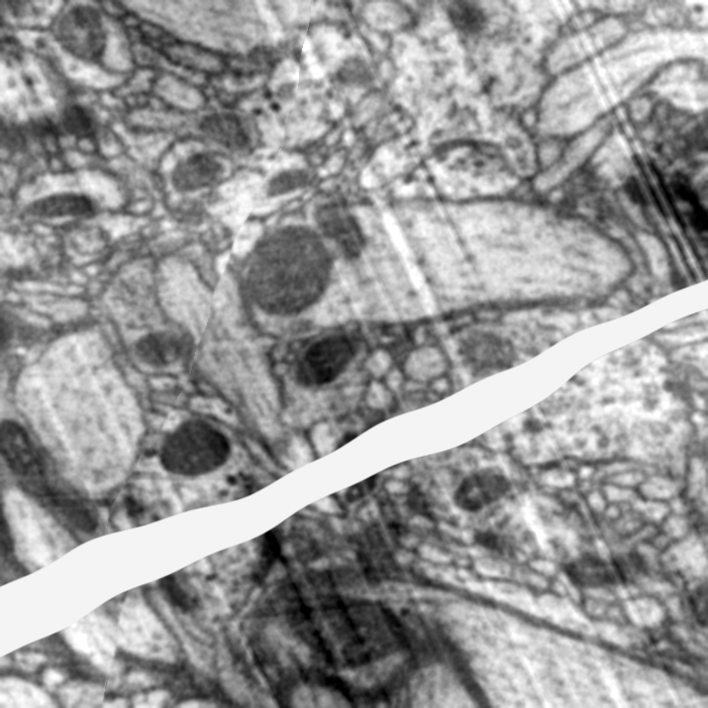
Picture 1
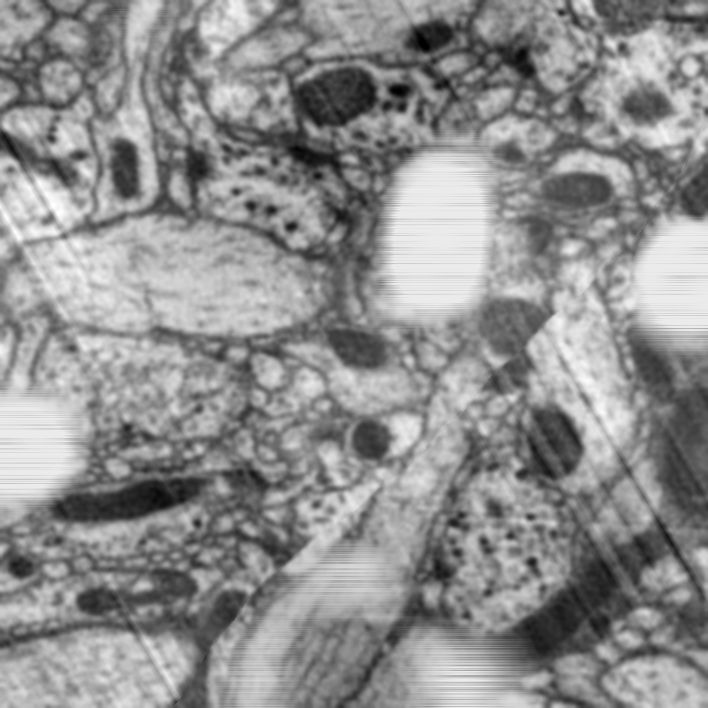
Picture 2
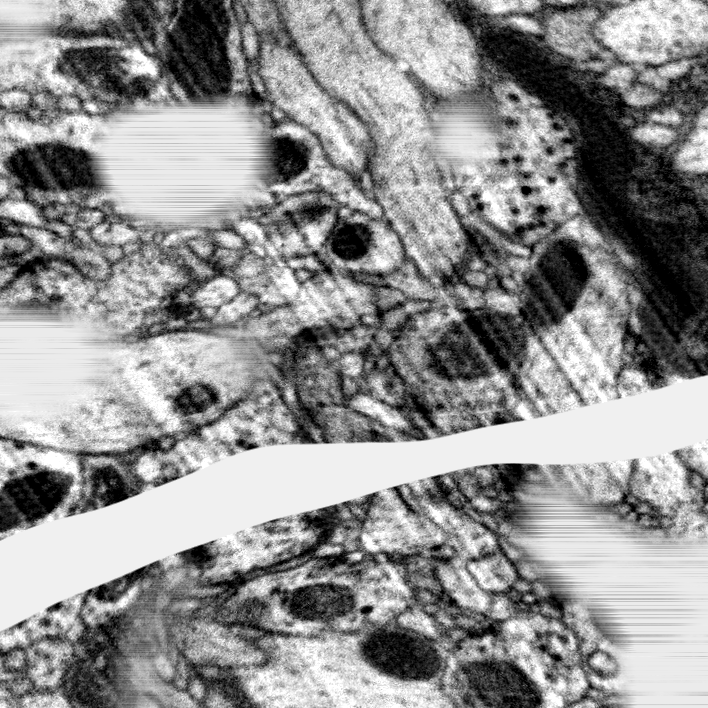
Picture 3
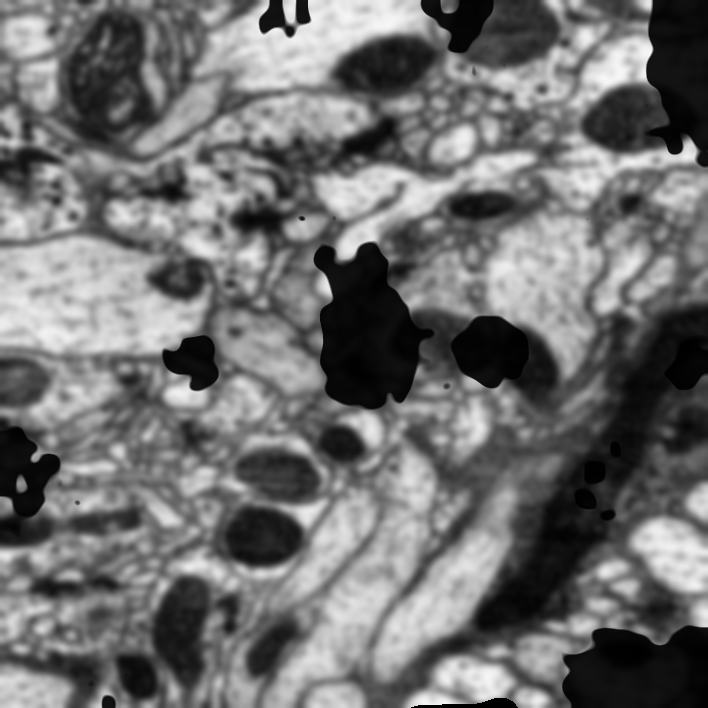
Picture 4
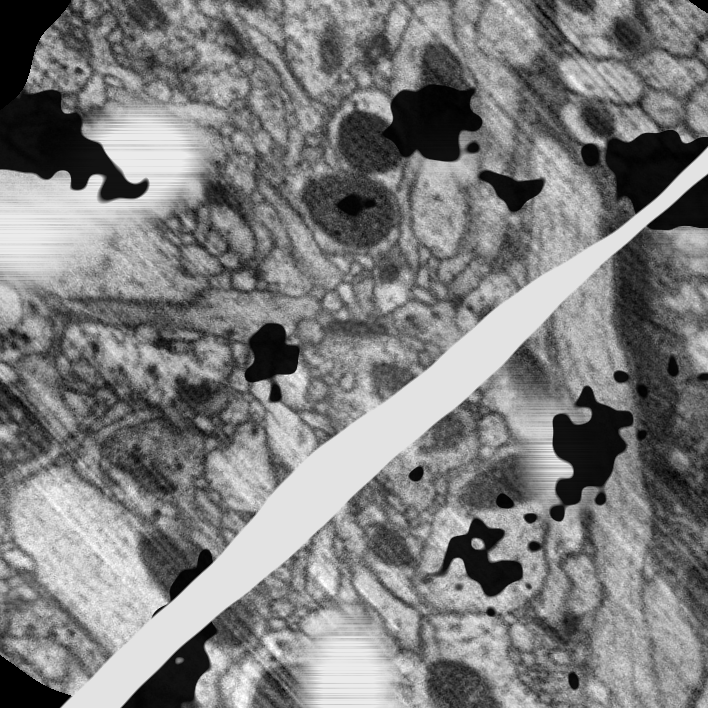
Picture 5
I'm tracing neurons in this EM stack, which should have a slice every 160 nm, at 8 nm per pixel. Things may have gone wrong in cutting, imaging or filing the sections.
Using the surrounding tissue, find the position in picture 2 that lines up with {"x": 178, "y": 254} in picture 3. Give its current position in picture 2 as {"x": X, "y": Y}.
{"x": 196, "y": 428}

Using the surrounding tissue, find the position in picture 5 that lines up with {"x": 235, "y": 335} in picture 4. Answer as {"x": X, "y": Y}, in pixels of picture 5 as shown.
{"x": 252, "y": 311}

